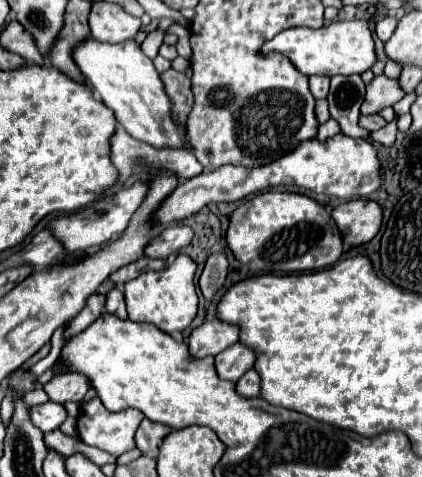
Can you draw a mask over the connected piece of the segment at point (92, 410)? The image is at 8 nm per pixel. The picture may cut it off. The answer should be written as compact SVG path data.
M91 399L81 405L79 417L77 417L77 433L85 445L103 449L103 451L119 457L121 453L135 449L135 431L137 431L141 419L143 419L143 413L137 409L125 409L125 411L113 413L113 411L107 411L99 399Z

